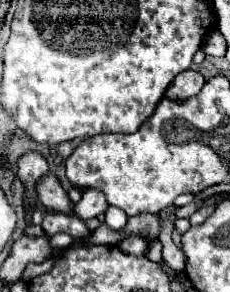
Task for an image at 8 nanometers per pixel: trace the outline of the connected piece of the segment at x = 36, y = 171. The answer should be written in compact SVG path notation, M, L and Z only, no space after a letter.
M27 151L18 160L17 174L24 185L25 199L31 201L33 205L37 205L37 195L33 193L33 185L35 181L49 171L45 157L38 151Z

